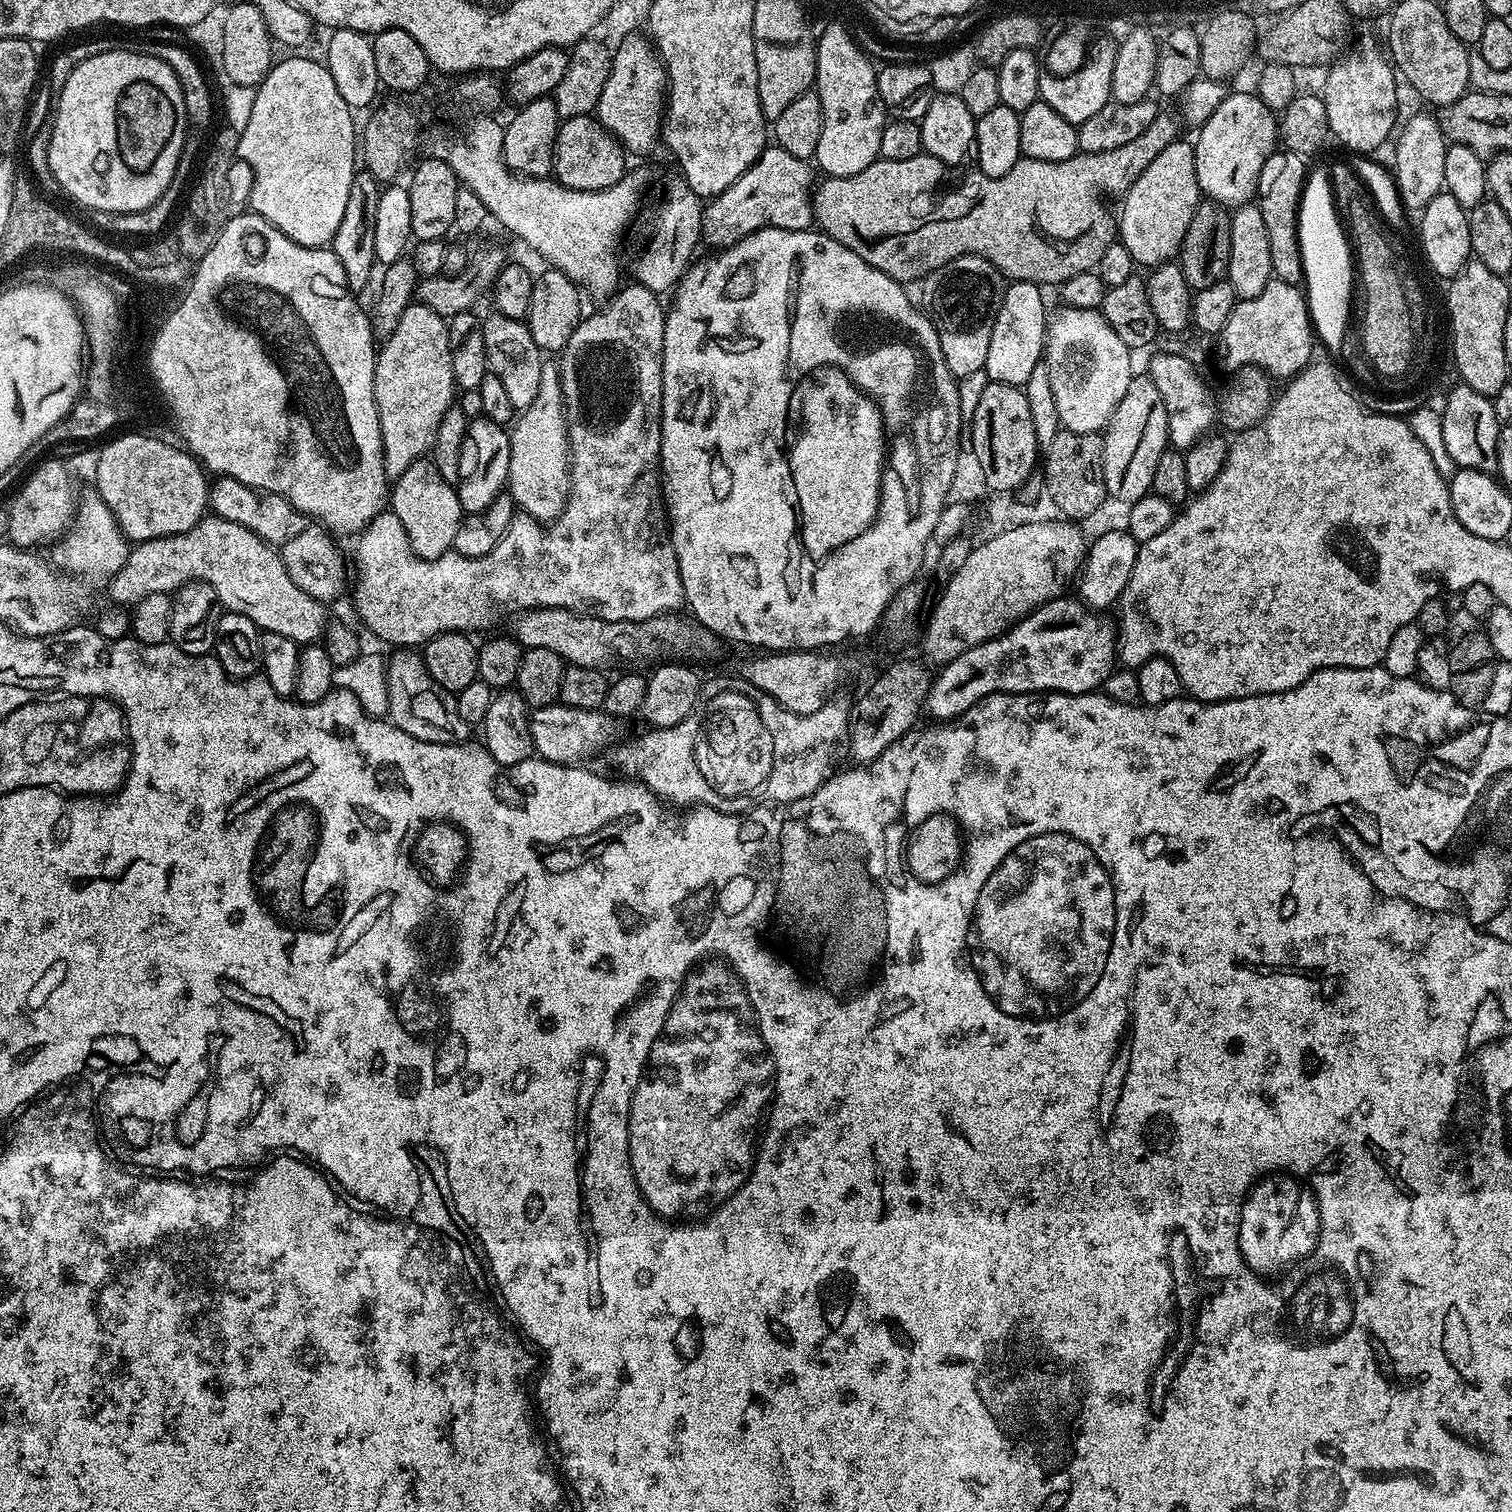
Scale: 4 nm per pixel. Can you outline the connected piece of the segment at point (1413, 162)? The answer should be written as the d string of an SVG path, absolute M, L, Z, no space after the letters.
M1416 116L1412 124L1404 128L1404 133L1396 140L1396 168L1394 167L1395 187L1399 191L1400 199L1403 201L1403 207L1408 212L1419 214L1424 211L1428 205L1444 188L1444 167L1446 166L1446 150L1449 143L1446 141L1445 130L1441 121L1435 120L1432 116Z

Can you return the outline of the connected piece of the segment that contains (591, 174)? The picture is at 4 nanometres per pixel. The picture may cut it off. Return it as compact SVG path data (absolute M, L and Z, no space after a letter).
M595 115L570 116L556 129L556 146L552 150L552 172L562 187L574 191L602 191L624 178L625 149Z

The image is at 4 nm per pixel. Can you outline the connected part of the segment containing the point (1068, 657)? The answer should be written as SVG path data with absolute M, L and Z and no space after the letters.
M1057 598L1047 604L1029 611L1023 618L1015 621L1003 634L966 649L954 662L943 665L940 672L928 685L928 696L924 708L936 722L952 722L960 717L970 706L995 692L1067 692L1070 696L1092 694L1103 685L1104 679L1114 671L1117 659L1114 632L1104 625L1103 615L1089 609L1079 599Z

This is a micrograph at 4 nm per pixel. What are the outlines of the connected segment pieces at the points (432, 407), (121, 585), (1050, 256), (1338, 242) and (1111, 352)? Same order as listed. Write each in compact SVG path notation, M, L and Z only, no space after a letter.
M413 302L409 304L398 326L386 337L379 349L374 370L374 398L384 443L384 471L389 474L403 472L414 461L427 457L433 451L433 444L438 428L442 425L443 416L453 407L453 349L450 344L448 348L448 340L450 341L450 328L445 317L439 316L425 304Z
M215 514L205 515L185 535L137 543L129 551L128 563L107 587L113 605L134 606L146 594L172 594L193 580L214 586L217 601L227 611L248 616L257 628L282 634L298 646L317 643L330 624L325 601L310 598L306 590L294 586L294 578L286 574L286 566L273 545L246 530L246 526Z
M1080 152L1066 158L1068 164L1063 164L1061 160L1043 160L1041 164L1032 164L1034 158L1024 158L1028 164L1020 163L1020 168L1016 168L1016 172L1008 176L1008 180L1000 178L1000 184L992 184L992 188L984 192L980 208L972 204L972 216L964 216L964 220L952 220L952 224L928 224L928 228L920 228L920 232L912 232L912 236L892 236L892 239L886 238L881 242L868 239L859 229L864 207L864 188L860 188L860 192L856 192L852 184L840 184L840 188L832 188L832 184L836 184L836 176L827 177L828 192L811 193L812 214L815 223L823 231L835 234L836 240L842 242L842 246L854 250L854 254L858 254L862 262L901 282L923 281L944 265L953 264L960 256L980 256L993 264L997 273L1004 275L1005 272L1009 281L1015 282L1028 276L1026 282L1031 284L1060 286L1075 275L1082 274L1080 268L1085 272L1093 271L1102 258L1100 248L1106 250L1106 246L1114 243L1114 236L1108 232L1108 226L1114 222L1113 215L1109 211L1088 214L1092 210L1088 210L1088 202L1084 202L1084 198L1092 196L1090 188L1104 187L1104 180L1096 176L1096 168L1100 168L1100 156L1095 152Z
M1316 168L1307 173L1306 183L1304 185L1304 194L1300 197L1300 249L1302 250L1302 262L1304 263L1304 284L1306 285L1306 299L1308 301L1308 310L1312 317L1312 327L1315 335L1325 344L1326 347L1332 351L1332 354L1339 353L1340 343L1342 342L1342 334L1344 332L1344 316L1348 313L1348 307L1350 306L1350 273L1348 259L1345 256L1347 251L1347 238L1345 236L1345 229L1342 227L1342 220L1336 217L1336 208L1334 205L1334 191L1332 184L1329 183L1329 173L1324 168Z
M1061 307L1056 321L1046 328L1046 363L1050 374L1050 386L1054 386L1054 402L1058 405L1058 418L1061 425L1070 432L1099 433L1107 428L1108 420L1114 414L1126 386L1134 375L1132 356L1128 345L1114 334L1114 330L1104 317L1103 311L1097 309L1076 309Z

